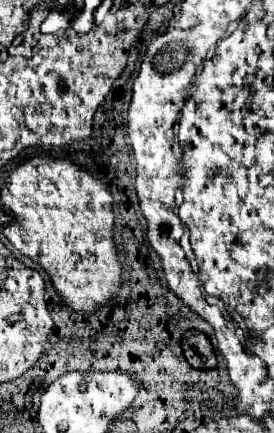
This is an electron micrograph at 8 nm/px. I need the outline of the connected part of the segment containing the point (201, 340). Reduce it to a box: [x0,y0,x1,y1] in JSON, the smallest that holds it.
[182,330,216,368]

